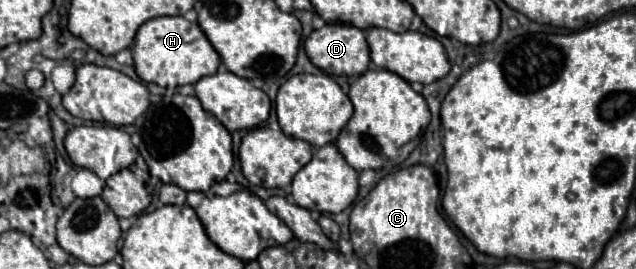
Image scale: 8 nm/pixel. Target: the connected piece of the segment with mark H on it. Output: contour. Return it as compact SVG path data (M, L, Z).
M162 16L144 22L130 46L134 70L144 82L154 82L162 88L178 88L196 84L200 78L216 74L220 56L200 30L198 22L188 22L184 16Z

